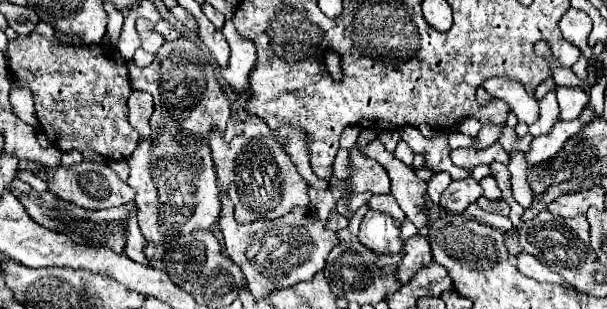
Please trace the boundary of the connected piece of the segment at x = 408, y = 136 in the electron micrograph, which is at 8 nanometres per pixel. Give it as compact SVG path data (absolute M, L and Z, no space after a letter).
M404 127L400 129L402 141L406 141L414 153L424 155L426 167L432 171L448 171L452 179L466 179L470 175L468 169L460 169L452 163L450 153L446 151L446 135L434 133L434 137L426 139L416 127Z

